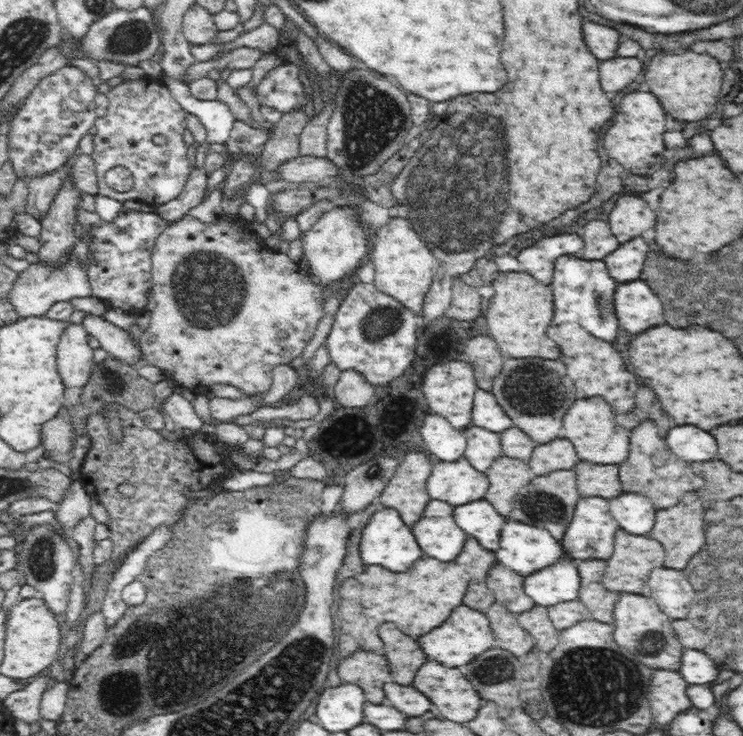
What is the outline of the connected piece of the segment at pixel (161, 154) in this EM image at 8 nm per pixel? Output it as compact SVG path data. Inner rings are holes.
M148 75L140 80L123 81L108 91L106 95L109 100L109 107L106 114L98 117L95 122L94 148L91 153L95 162L97 182L101 182L99 194L121 203L126 202L126 200L137 200L152 206L162 205L164 202L178 198L184 189L186 180L190 177L191 164L193 163L191 148L184 142L182 135L186 130L187 112L181 104L174 100L165 84L158 78ZM114 166L124 166L131 172L134 185L130 190L126 192L115 191L104 181L104 174Z

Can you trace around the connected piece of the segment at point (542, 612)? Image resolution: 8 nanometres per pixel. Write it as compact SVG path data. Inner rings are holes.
M534 605L526 612L515 615L518 626L521 626L535 638L535 646L542 653L554 650L559 641L559 631L550 620L546 606Z

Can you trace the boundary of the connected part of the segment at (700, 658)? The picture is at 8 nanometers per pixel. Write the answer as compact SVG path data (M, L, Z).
M686 648L682 652L681 666L678 672L687 684L712 684L718 678L717 664L703 650Z

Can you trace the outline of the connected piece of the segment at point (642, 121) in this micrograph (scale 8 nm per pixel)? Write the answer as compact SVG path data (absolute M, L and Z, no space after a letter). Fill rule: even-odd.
M634 92L620 100L618 112L610 130L604 136L604 150L610 158L620 162L626 170L638 176L650 176L662 168L662 152L664 152L664 136L666 132L666 112L662 110L658 98L648 92Z

